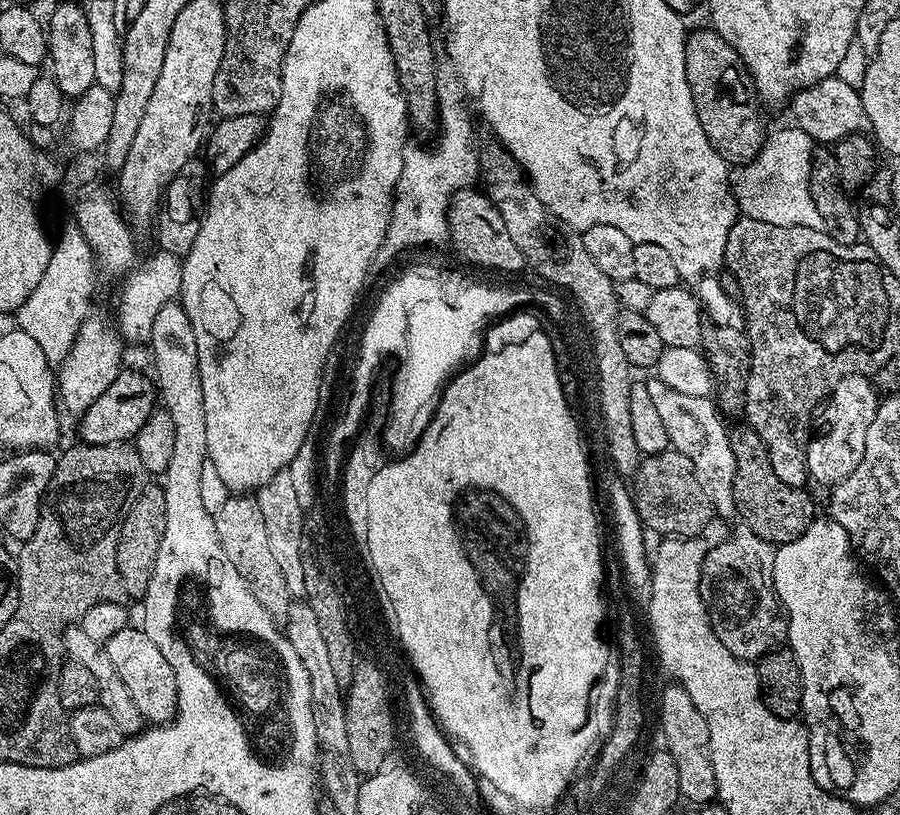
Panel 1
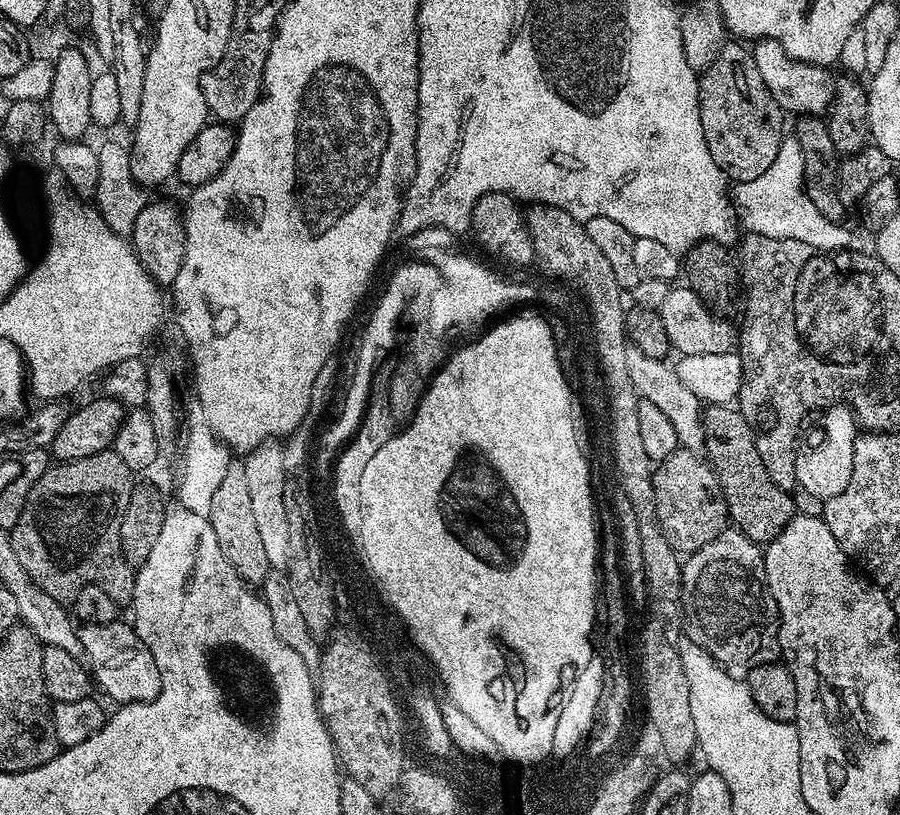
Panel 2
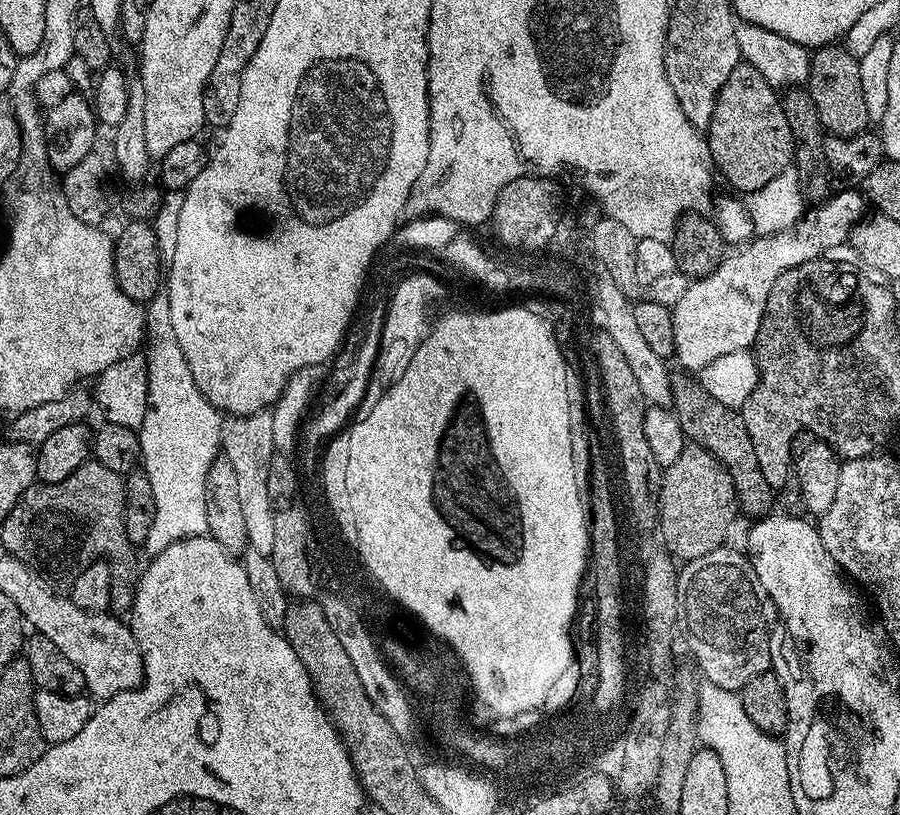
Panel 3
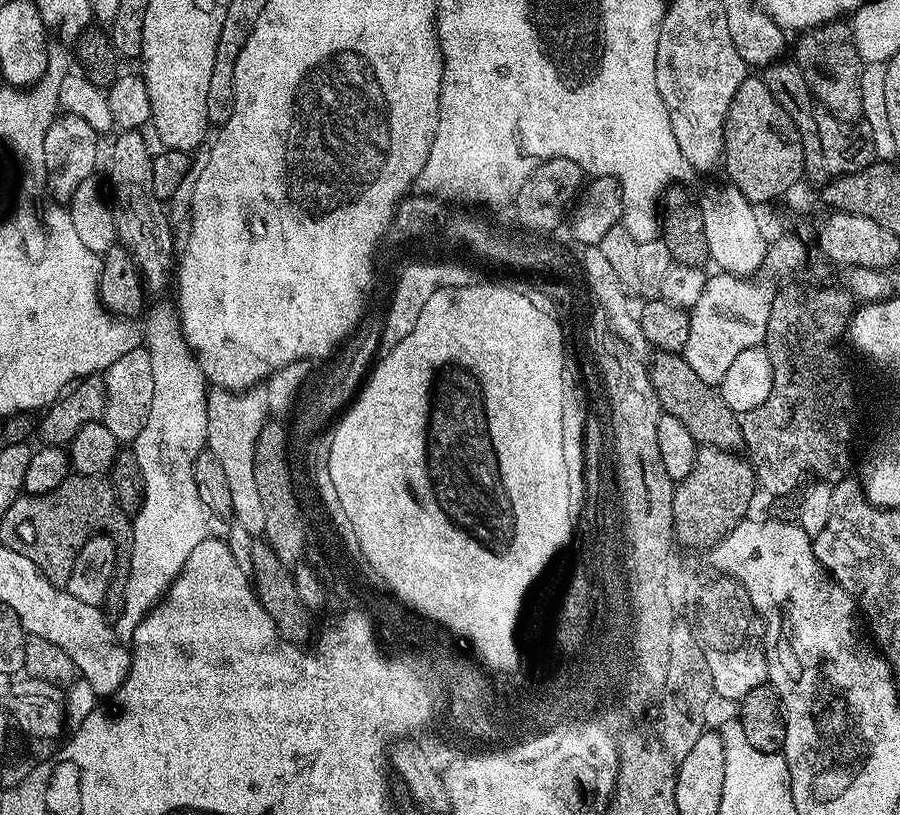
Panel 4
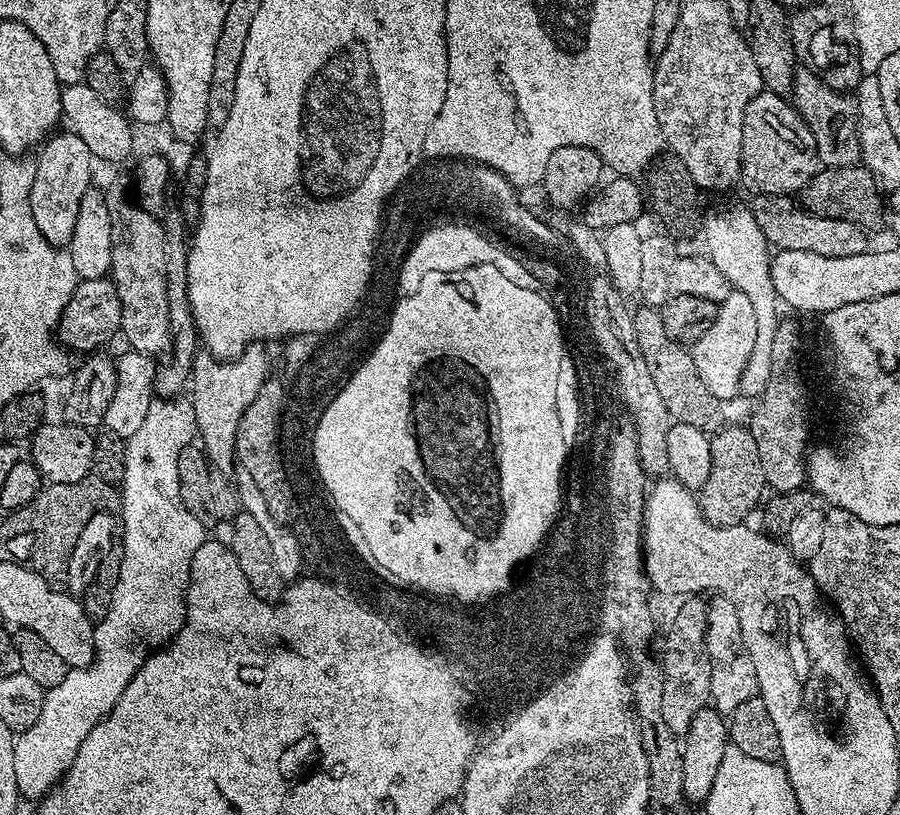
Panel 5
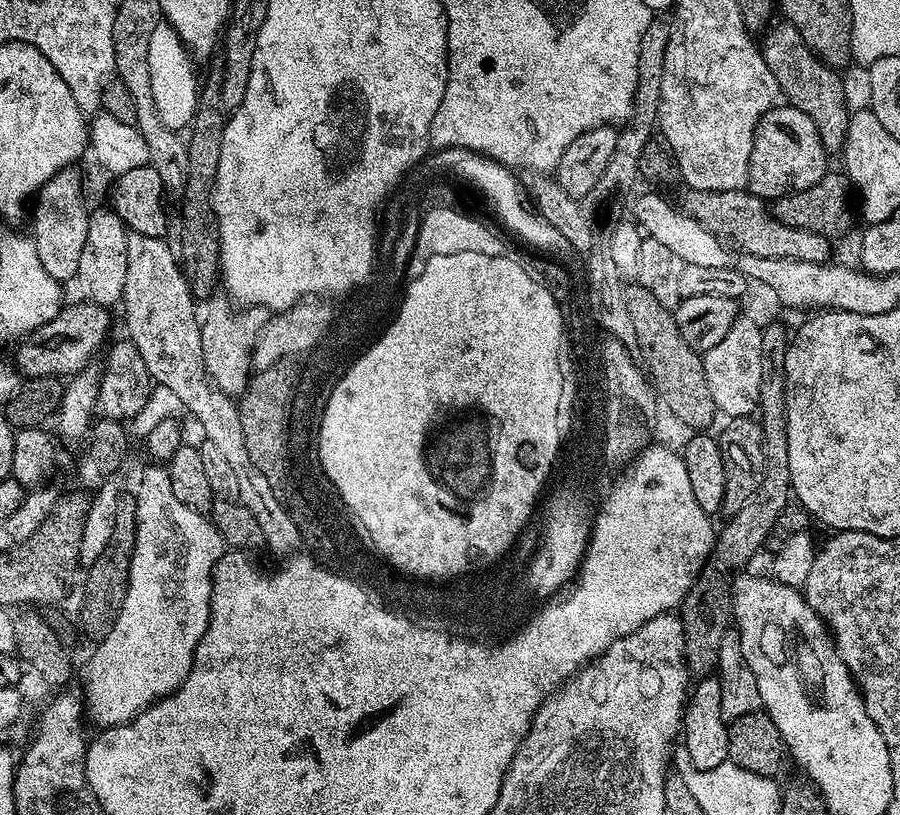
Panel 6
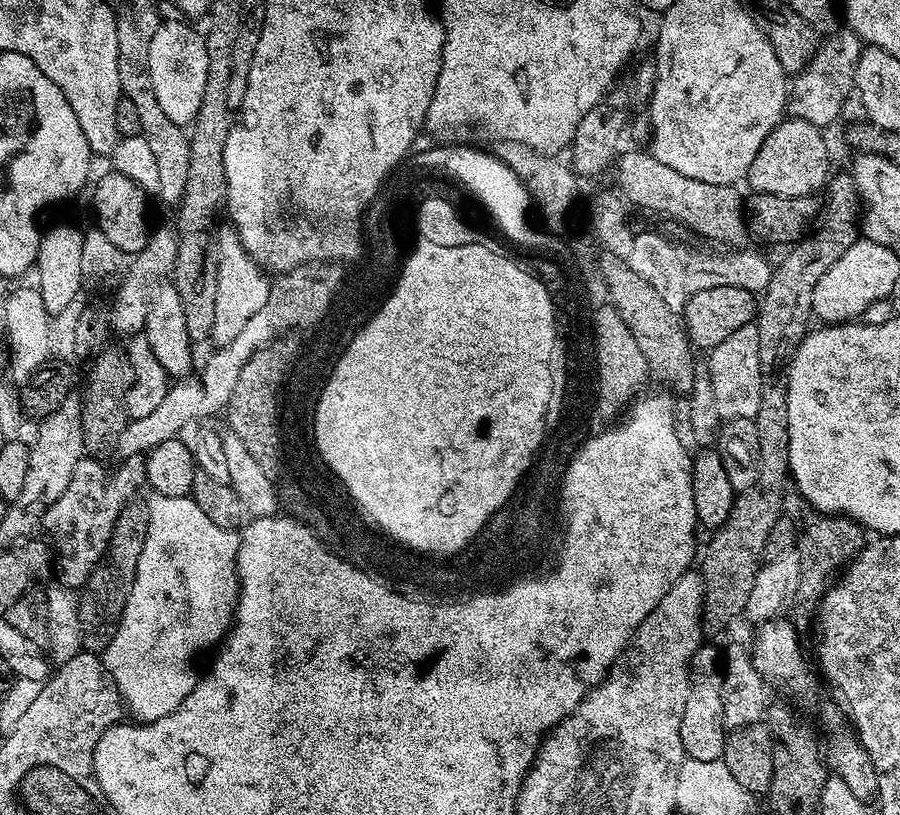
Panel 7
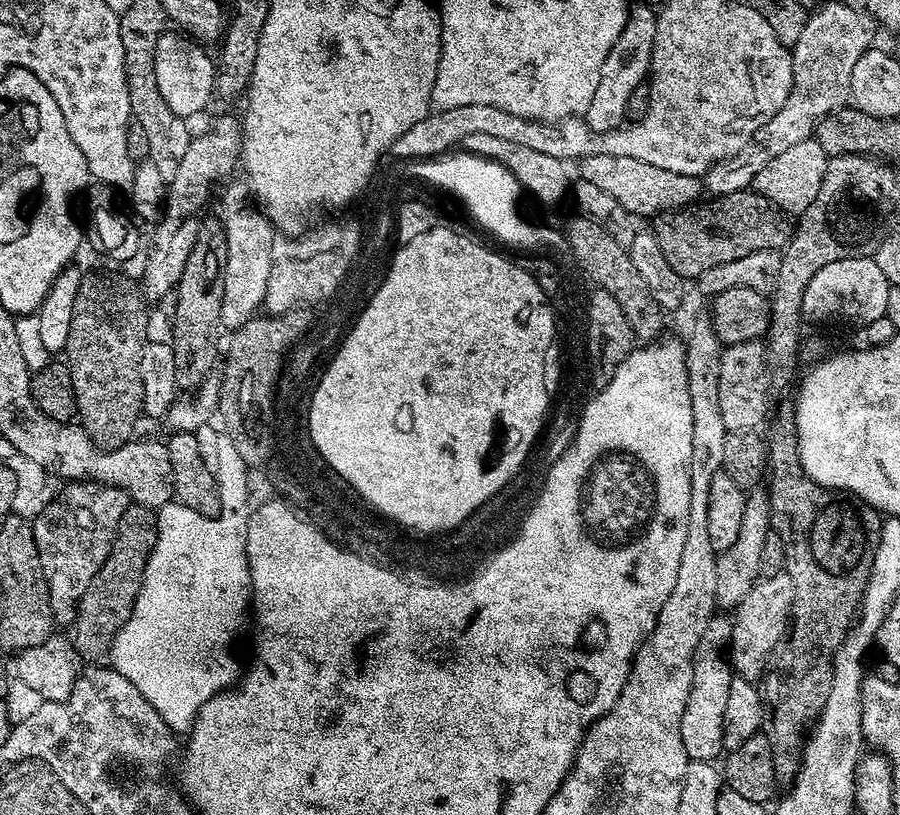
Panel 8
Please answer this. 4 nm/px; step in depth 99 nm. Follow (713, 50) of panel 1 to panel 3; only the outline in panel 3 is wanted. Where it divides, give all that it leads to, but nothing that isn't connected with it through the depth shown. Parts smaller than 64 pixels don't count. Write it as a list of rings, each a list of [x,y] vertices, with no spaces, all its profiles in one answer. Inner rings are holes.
[[[743,62],[732,71],[730,78],[726,78],[726,84],[714,102],[714,114],[706,129],[706,139],[715,171],[719,175],[721,172],[740,194],[757,191],[772,179],[785,175],[794,164],[796,143],[790,134],[790,122],[786,122],[777,89],[772,88],[770,82],[754,70],[754,66]]]

